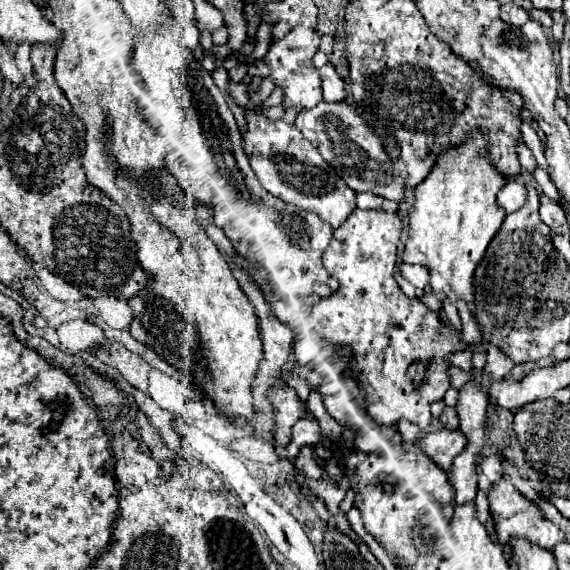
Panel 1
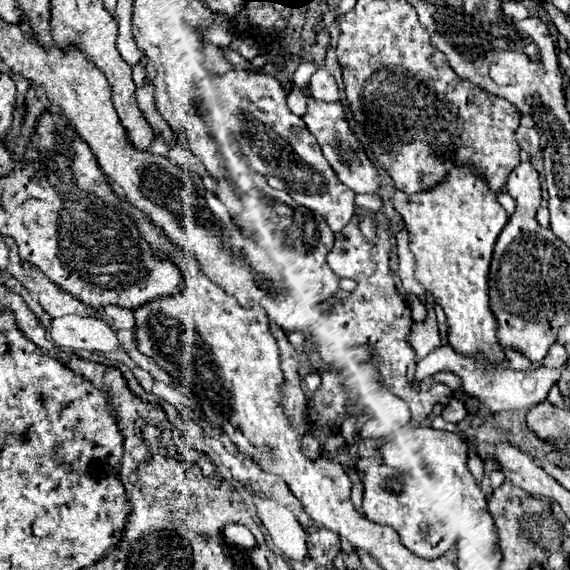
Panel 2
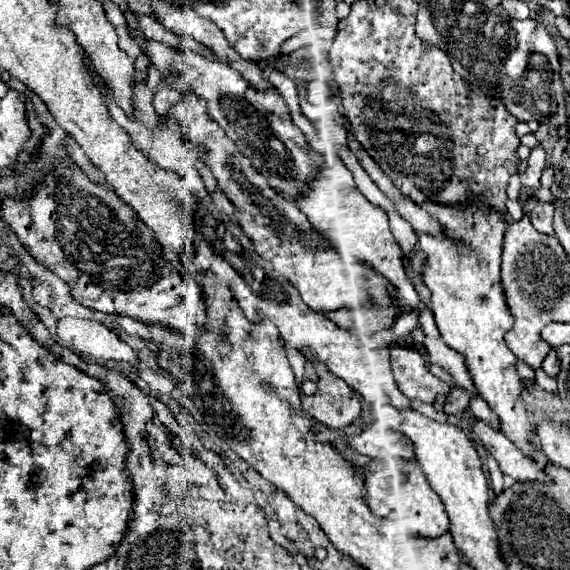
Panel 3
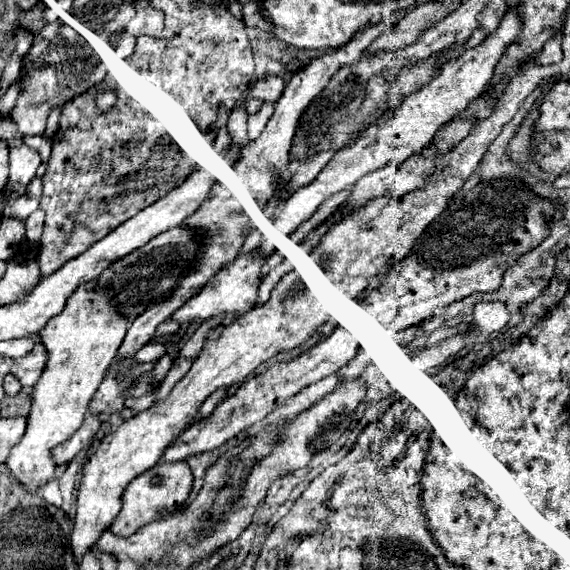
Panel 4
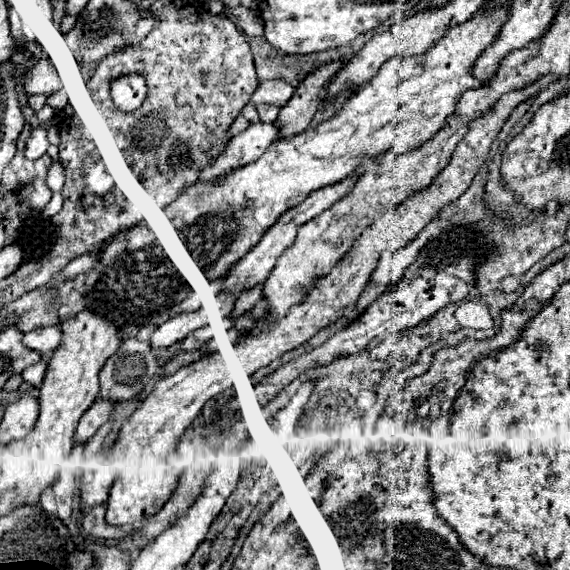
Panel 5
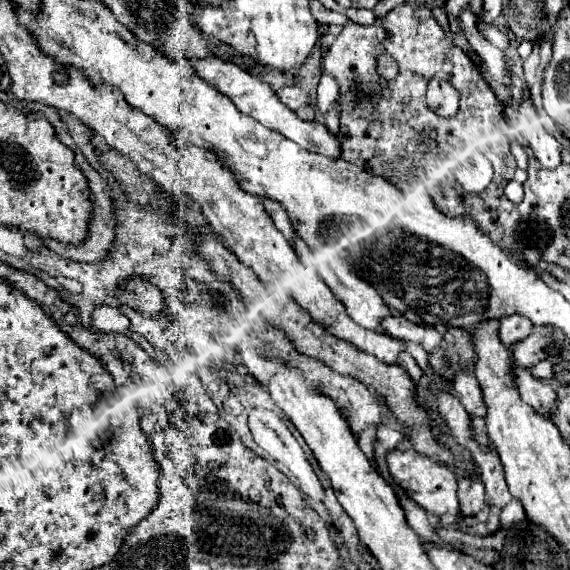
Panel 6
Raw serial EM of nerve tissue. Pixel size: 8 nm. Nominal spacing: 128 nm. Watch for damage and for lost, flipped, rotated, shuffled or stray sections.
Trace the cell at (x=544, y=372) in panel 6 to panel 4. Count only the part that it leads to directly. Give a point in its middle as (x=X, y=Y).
(x=27, y=370)

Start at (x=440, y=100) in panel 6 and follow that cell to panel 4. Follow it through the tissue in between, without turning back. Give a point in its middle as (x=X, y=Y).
(x=104, y=101)

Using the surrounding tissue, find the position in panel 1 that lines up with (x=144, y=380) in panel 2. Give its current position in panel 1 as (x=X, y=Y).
(x=145, y=380)

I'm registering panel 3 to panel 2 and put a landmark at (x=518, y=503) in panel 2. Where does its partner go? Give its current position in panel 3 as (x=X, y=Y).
(x=519, y=503)

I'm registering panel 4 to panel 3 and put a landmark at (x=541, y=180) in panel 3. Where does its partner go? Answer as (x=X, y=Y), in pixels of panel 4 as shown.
(x=12, y=198)

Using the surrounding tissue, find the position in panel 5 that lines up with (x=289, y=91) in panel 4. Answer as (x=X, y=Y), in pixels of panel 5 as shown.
(x=293, y=95)

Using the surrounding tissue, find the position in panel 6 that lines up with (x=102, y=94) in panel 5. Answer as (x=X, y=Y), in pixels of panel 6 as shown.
(x=474, y=101)

